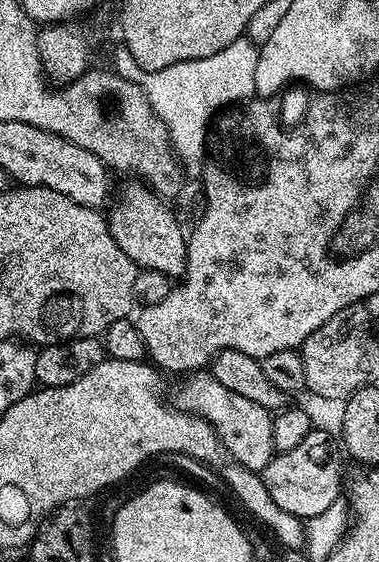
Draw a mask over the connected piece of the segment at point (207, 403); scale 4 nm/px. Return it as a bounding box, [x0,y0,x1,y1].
[178,373,276,473]

